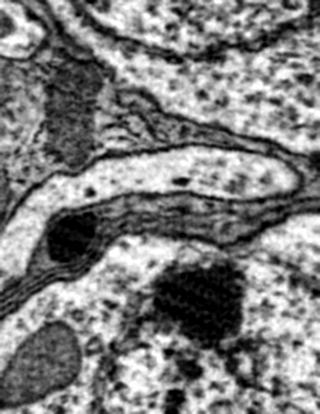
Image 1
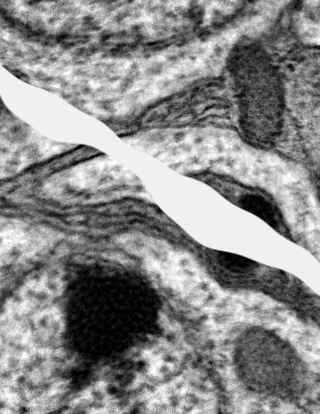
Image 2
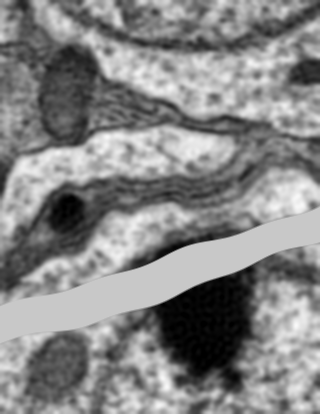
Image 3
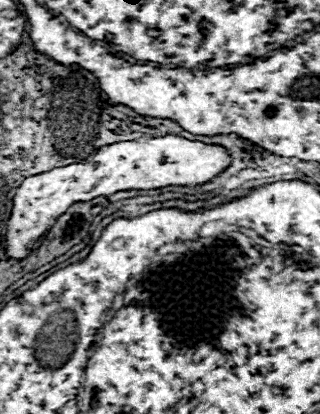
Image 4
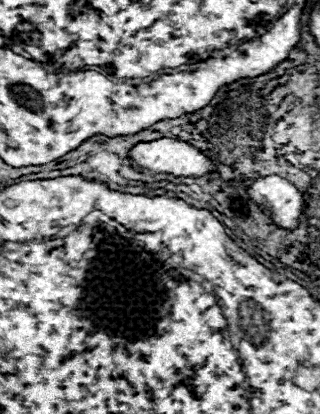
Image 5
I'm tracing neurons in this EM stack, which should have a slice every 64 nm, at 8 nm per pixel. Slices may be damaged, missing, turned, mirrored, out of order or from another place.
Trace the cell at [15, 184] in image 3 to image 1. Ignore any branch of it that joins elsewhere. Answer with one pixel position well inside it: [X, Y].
[221, 174]

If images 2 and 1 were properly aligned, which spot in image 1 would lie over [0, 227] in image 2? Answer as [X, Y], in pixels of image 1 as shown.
[310, 213]

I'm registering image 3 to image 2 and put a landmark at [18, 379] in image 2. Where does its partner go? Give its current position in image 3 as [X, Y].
[288, 370]

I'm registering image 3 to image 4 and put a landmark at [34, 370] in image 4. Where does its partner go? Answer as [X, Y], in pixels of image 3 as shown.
[40, 386]

